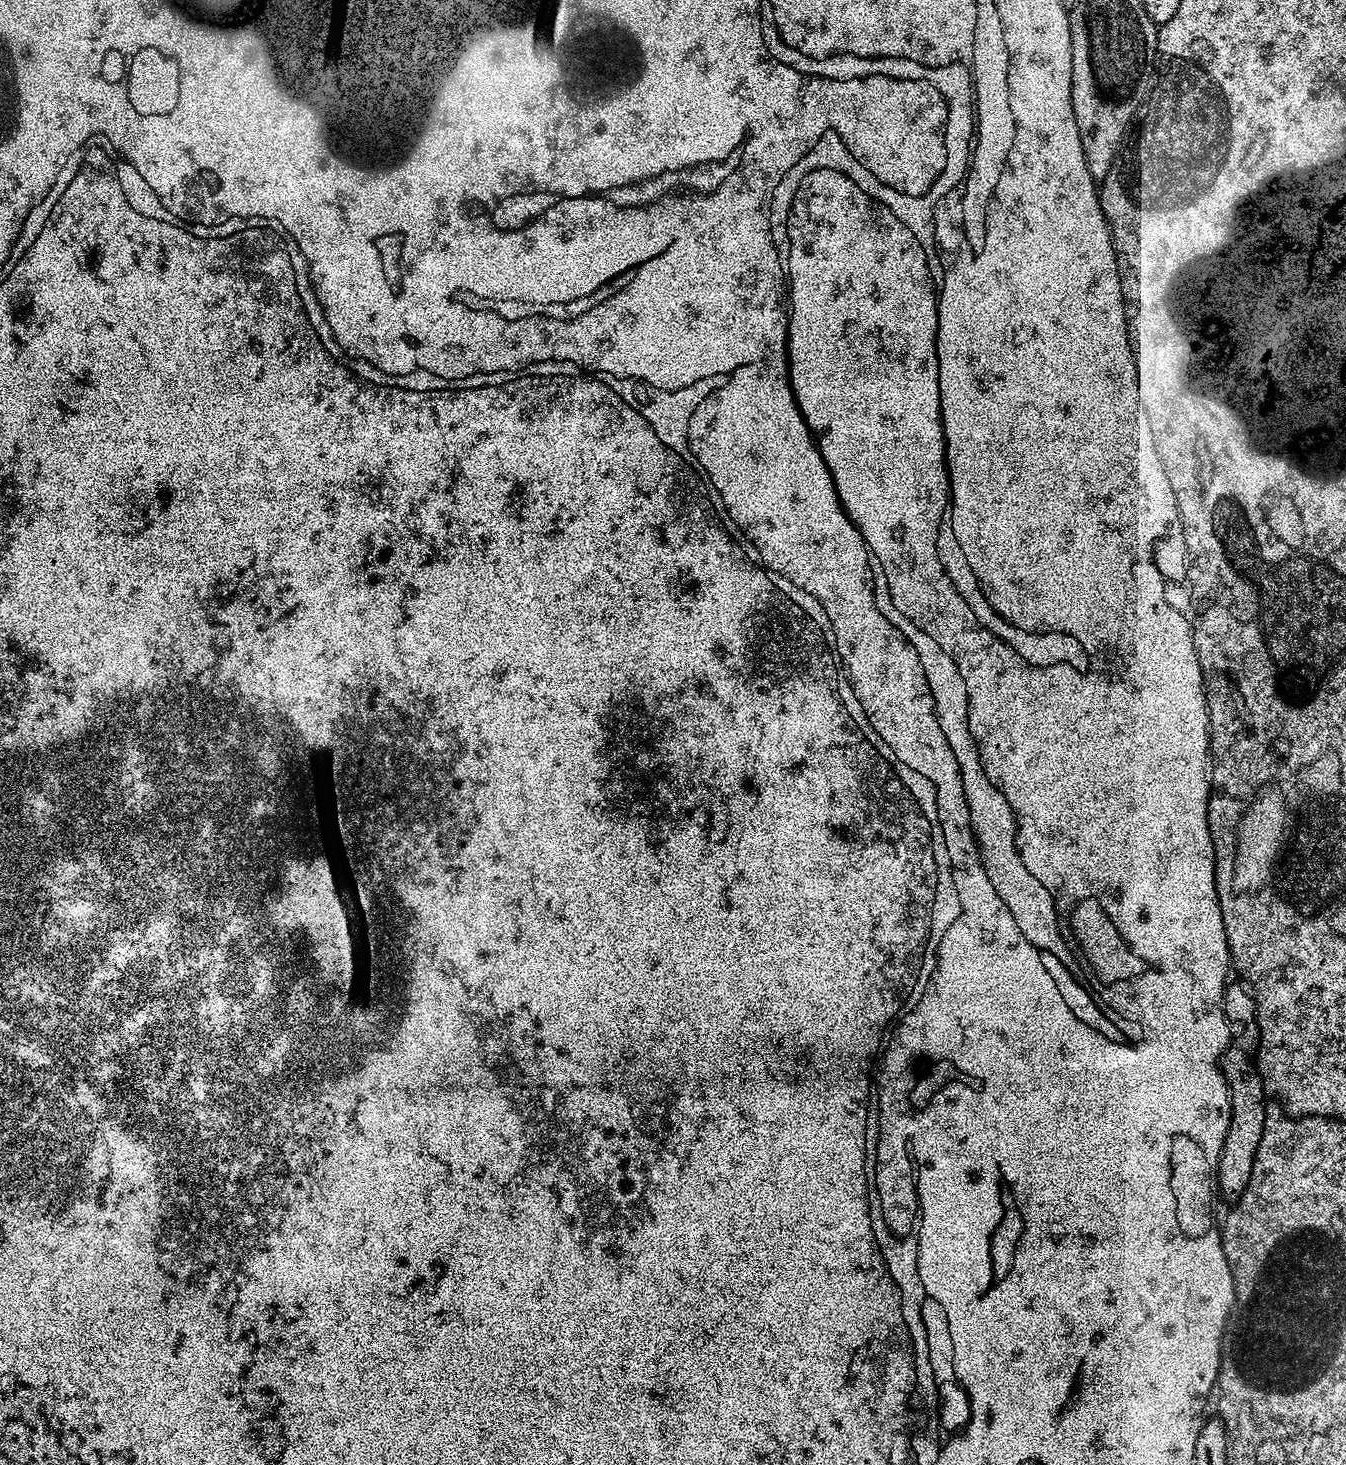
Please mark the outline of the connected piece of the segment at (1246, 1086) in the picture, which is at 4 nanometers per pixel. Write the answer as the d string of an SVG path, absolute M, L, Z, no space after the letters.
M1255 1063L1223 1065L1224 1080L1228 1084L1230 1098L1230 1122L1224 1131L1224 1141L1220 1156L1214 1161L1214 1180L1218 1192L1224 1196L1239 1198L1250 1182L1250 1174L1254 1170L1254 1158L1258 1154L1258 1142L1262 1142L1264 1133L1264 1105L1266 1093L1264 1084L1260 1081Z

